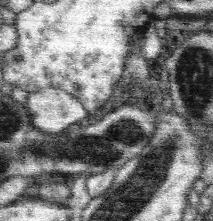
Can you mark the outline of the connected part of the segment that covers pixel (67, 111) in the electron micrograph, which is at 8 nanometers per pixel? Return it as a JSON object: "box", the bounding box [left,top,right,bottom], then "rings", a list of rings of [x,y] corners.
{"box":[27,87,90,133],"rings":[[[50,87],[39,92],[33,92],[29,95],[27,104],[31,110],[35,126],[51,133],[61,133],[76,128],[79,121],[83,121],[86,117],[89,118],[90,114],[85,104],[65,88]]]}

